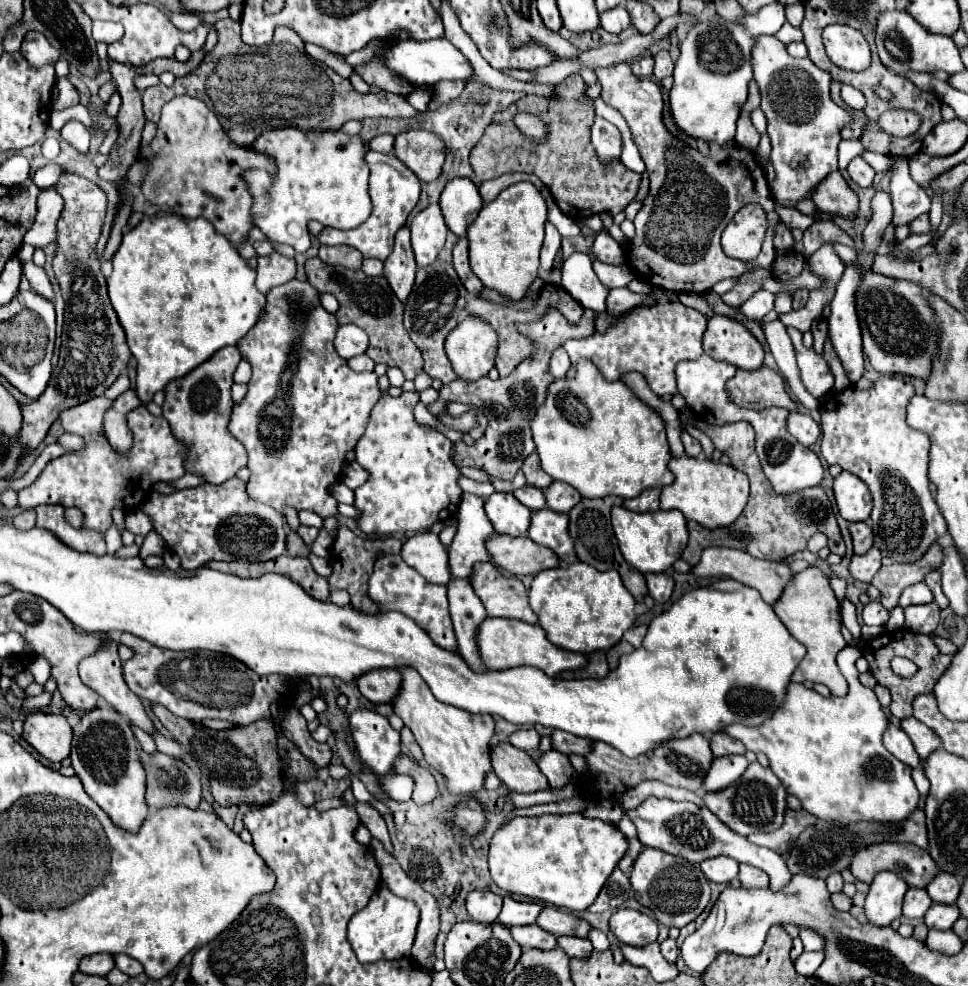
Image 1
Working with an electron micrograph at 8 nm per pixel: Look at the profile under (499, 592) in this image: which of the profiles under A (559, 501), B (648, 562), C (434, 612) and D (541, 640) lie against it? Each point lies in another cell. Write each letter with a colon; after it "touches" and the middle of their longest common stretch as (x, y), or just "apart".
A: apart
B: apart
C: apart
D: touches (513, 618)

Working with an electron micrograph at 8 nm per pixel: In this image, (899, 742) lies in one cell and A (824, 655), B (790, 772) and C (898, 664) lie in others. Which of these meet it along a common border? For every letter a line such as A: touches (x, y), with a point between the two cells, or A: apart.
A: apart
B: touches (891, 753)
C: apart

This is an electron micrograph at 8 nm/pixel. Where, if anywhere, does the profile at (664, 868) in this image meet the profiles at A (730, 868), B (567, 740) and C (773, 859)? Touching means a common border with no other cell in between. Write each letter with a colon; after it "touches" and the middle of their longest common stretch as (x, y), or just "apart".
A: touches (703, 872)
B: apart
C: touches (672, 854)

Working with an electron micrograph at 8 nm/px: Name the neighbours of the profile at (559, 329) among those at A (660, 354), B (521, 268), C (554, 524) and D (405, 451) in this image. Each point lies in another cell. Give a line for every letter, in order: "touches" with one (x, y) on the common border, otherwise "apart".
A: touches (578, 338)
B: apart
C: apart
D: touches (452, 454)

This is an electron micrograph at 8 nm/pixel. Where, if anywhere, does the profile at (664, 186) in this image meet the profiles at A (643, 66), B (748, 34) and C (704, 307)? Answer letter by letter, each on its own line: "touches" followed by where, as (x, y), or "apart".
A: touches (637, 75)
B: touches (720, 143)
C: touches (690, 292)

